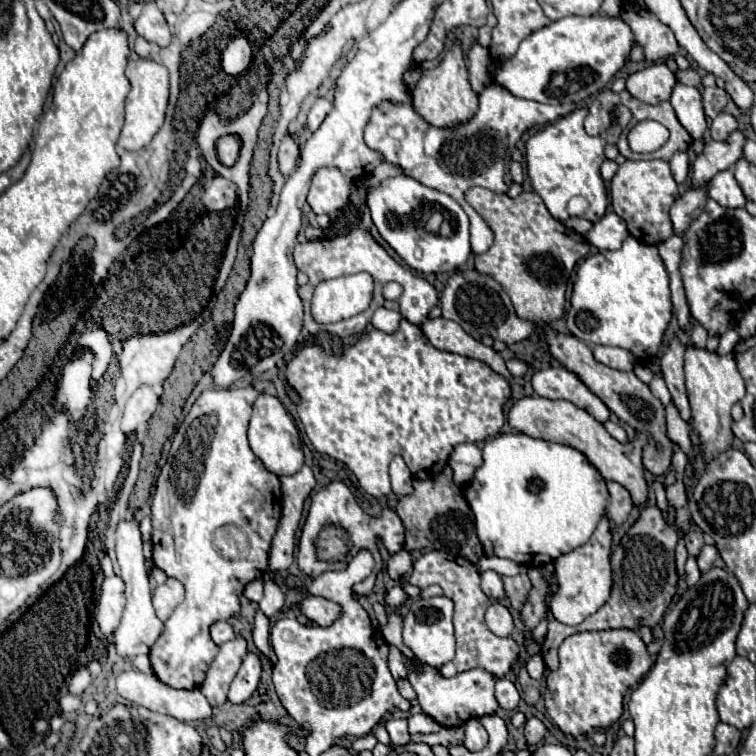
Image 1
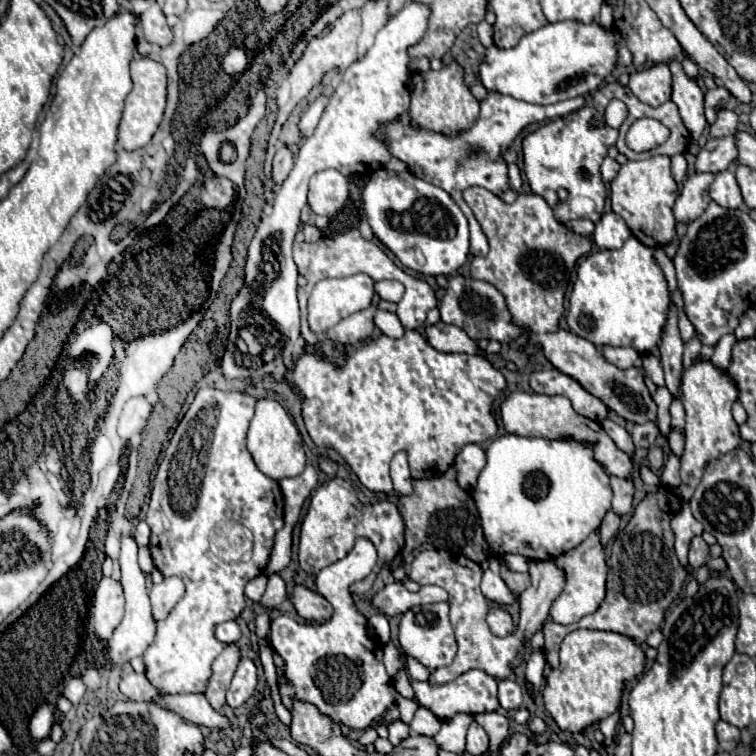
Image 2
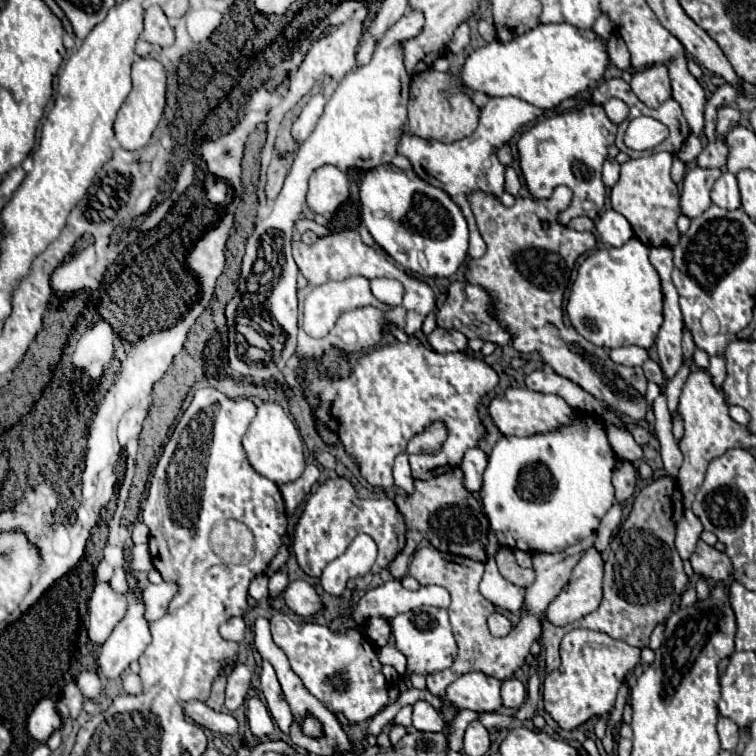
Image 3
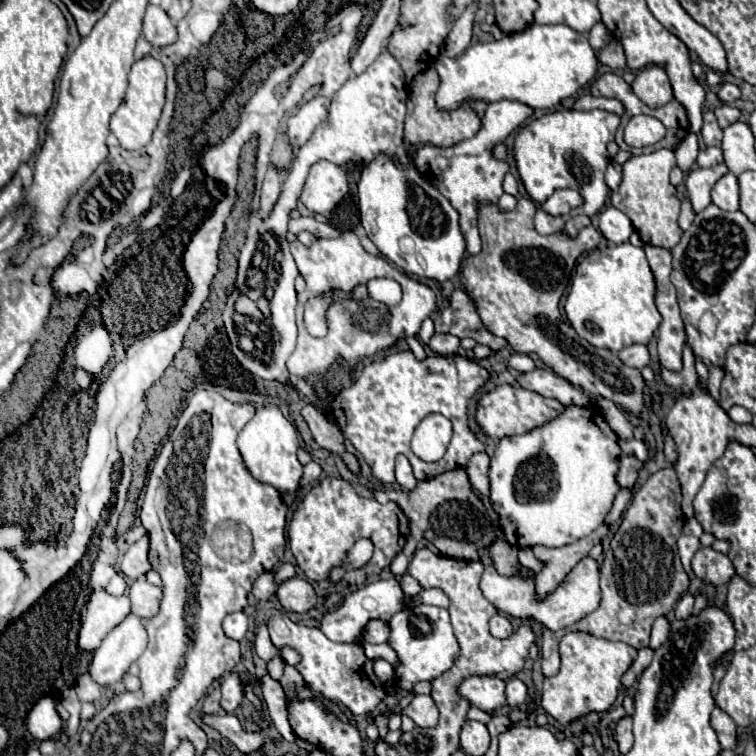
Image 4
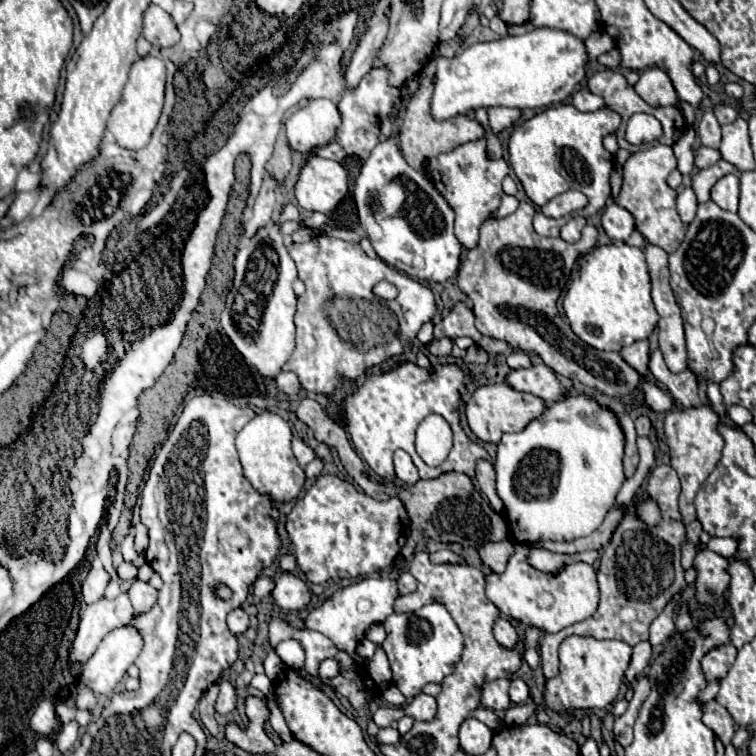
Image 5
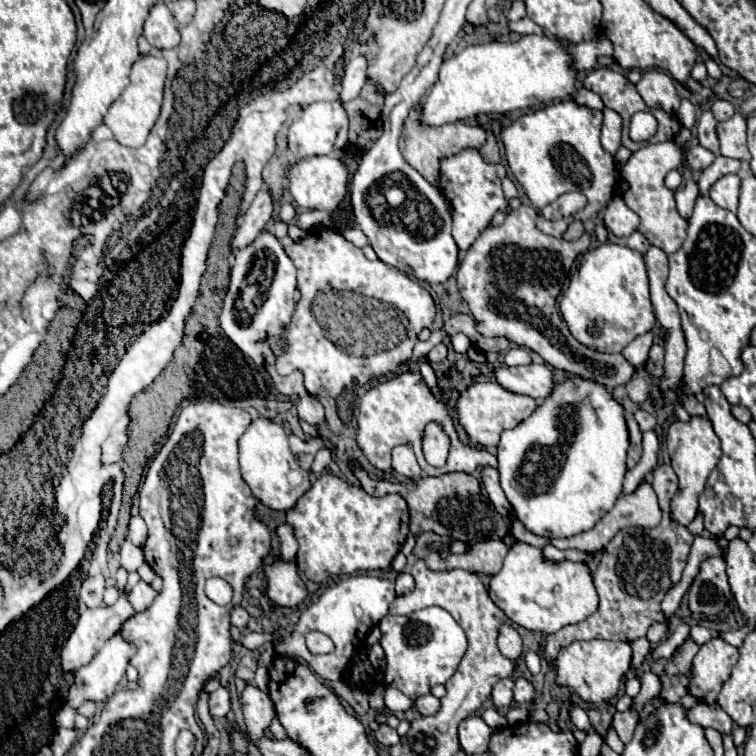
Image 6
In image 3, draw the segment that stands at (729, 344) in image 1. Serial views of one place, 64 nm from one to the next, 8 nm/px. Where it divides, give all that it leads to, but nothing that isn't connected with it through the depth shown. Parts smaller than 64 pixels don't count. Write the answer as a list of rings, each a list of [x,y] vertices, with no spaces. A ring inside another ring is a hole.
[[[712,356],[712,358],[710,358],[708,374],[710,374],[712,384],[714,384],[716,388],[722,386],[722,382],[724,382],[724,378],[726,378],[726,366],[724,366],[724,358],[722,358],[722,356]]]

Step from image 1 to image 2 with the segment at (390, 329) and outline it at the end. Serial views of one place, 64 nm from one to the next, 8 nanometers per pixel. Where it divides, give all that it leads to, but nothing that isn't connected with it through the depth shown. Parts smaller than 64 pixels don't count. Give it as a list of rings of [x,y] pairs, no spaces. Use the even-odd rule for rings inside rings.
[[[378,310],[378,312],[376,312],[374,322],[376,322],[376,326],[378,326],[386,336],[390,336],[390,332],[396,332],[394,336],[396,336],[396,338],[402,338],[402,334],[404,334],[404,328],[402,328],[402,324],[400,324],[398,316],[396,316],[396,314],[392,314],[392,312]]]

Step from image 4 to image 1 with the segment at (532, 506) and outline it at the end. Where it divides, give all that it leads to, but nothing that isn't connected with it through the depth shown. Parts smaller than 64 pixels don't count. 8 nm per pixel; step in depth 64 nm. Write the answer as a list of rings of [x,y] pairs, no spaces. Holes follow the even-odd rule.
[[[516,432],[486,440],[482,454],[484,464],[476,470],[472,482],[464,488],[464,496],[474,512],[476,532],[486,556],[510,558],[524,566],[550,564],[572,548],[586,544],[600,518],[606,516],[610,502],[606,480],[580,450]]]

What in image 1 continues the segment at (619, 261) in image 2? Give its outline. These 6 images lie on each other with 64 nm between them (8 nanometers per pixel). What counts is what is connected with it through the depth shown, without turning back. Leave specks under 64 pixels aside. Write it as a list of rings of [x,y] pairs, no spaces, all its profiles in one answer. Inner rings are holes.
[[[628,236],[620,250],[614,252],[598,252],[594,256],[588,256],[580,262],[576,272],[576,282],[570,298],[570,312],[566,318],[568,330],[580,338],[586,344],[606,344],[606,346],[618,346],[630,350],[640,362],[646,362],[648,358],[656,356],[664,338],[664,332],[668,328],[668,322],[672,318],[672,302],[670,302],[670,280],[668,272],[664,268],[664,262],[656,250],[656,246],[640,244],[634,236]]]

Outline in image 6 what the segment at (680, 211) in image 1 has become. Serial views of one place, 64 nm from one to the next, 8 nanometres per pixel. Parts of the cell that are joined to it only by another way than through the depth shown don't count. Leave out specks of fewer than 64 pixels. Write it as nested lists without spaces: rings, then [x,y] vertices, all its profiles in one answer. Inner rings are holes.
[[[718,154],[716,160],[714,160],[706,170],[702,170],[702,174],[700,174],[700,178],[698,178],[700,194],[708,194],[710,186],[712,186],[718,178],[722,178],[724,174],[738,172],[740,166],[742,166],[740,160],[736,160],[736,158],[726,158],[726,156],[720,156],[720,154]]]

